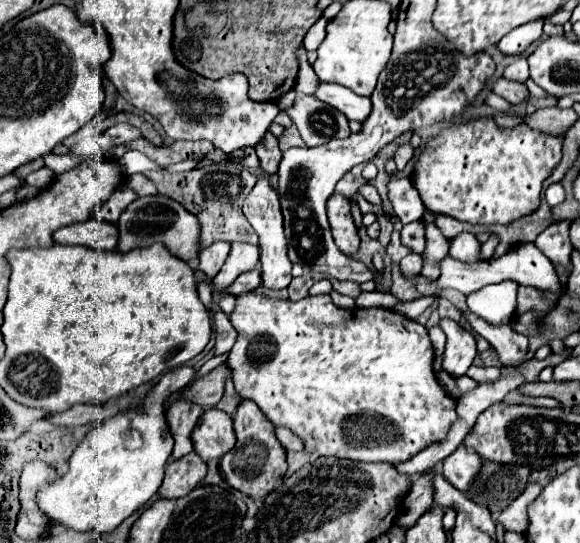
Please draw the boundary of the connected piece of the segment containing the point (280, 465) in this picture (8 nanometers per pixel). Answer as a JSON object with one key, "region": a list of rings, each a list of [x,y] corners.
{"region":[[[242,400],[236,414],[234,414],[234,432],[236,432],[236,444],[230,452],[226,452],[220,458],[220,472],[228,486],[234,490],[240,490],[242,494],[250,498],[264,498],[270,494],[280,478],[286,474],[286,450],[278,442],[274,434],[272,422],[260,414],[260,408],[252,400]]]}

